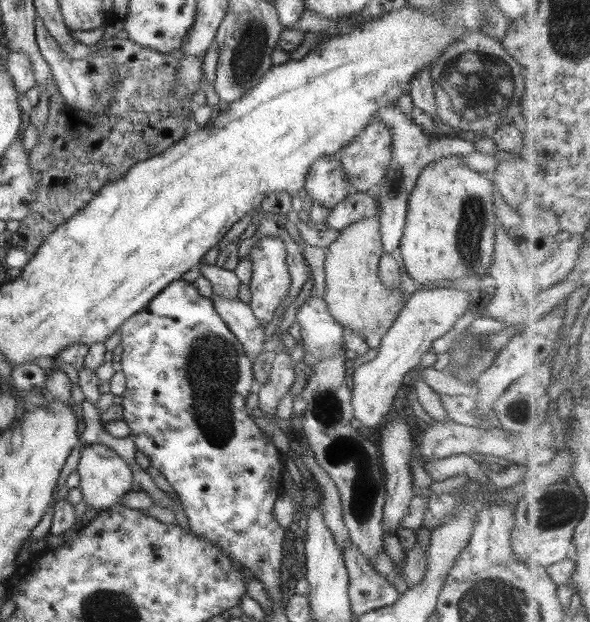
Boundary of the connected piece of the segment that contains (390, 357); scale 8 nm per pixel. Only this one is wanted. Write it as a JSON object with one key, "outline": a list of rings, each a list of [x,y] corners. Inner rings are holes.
{"outline":[[[449,286],[416,289],[409,295],[404,306],[392,324],[381,337],[378,354],[352,371],[351,399],[352,417],[362,427],[370,429],[378,425],[383,416],[391,410],[396,391],[401,389],[402,377],[419,367],[420,357],[429,349],[433,341],[450,331],[454,322],[469,309],[468,293]]]}

